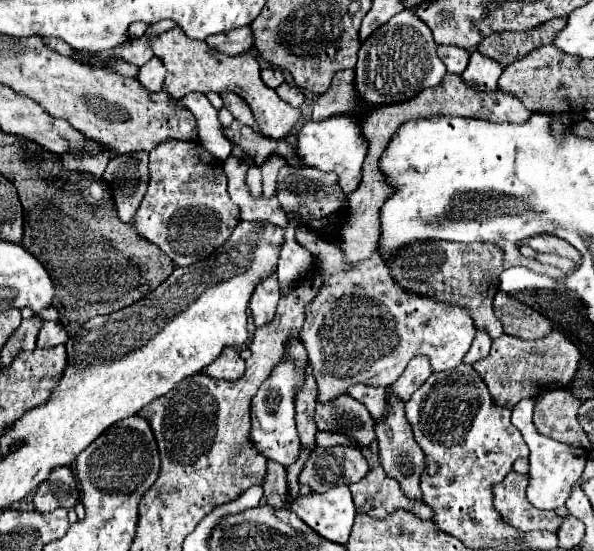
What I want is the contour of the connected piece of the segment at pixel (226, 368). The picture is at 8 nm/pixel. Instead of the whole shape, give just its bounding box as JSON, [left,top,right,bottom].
[202,348,244,380]

